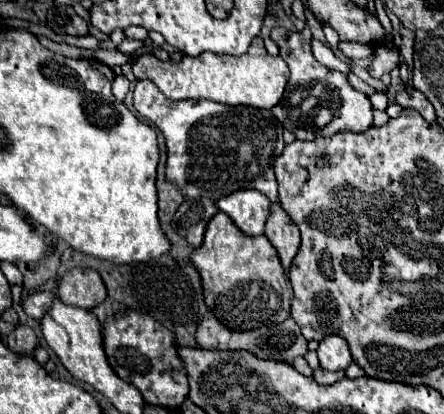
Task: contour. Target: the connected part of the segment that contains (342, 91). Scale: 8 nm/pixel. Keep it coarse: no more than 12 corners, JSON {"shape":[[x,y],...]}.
{"shape":[[272,27],[290,67],[272,113],[302,141],[366,131],[370,99],[312,55],[310,29]]}

